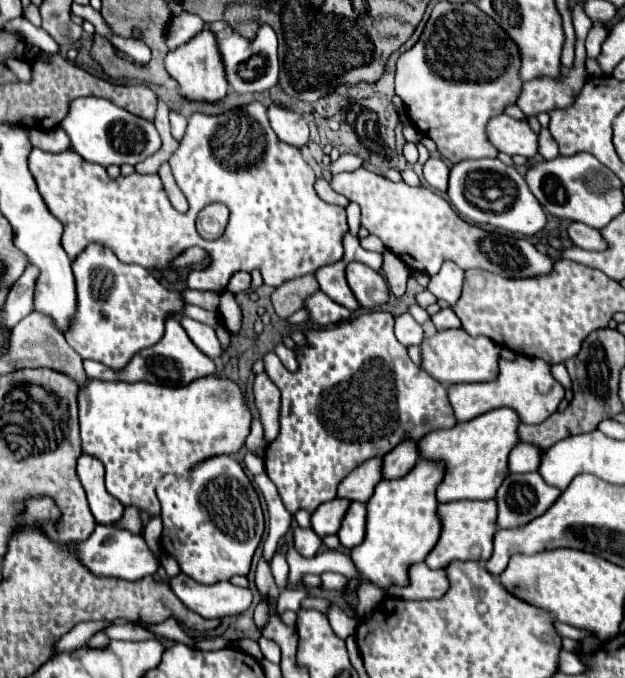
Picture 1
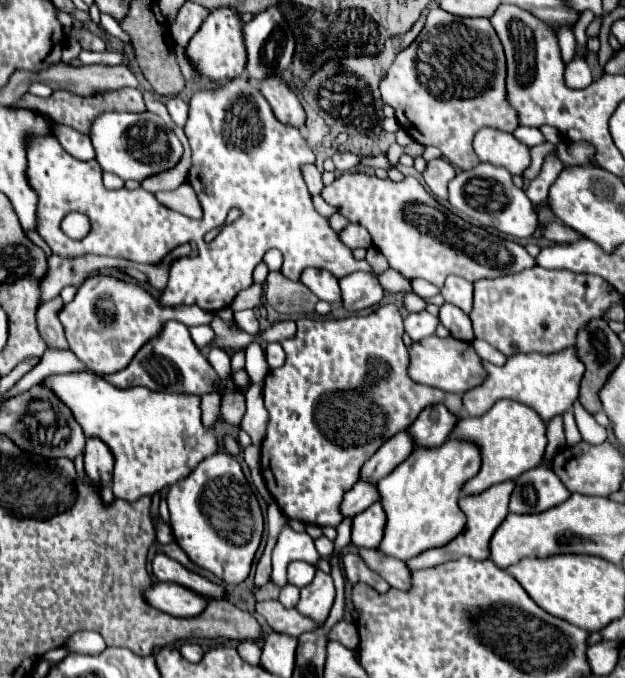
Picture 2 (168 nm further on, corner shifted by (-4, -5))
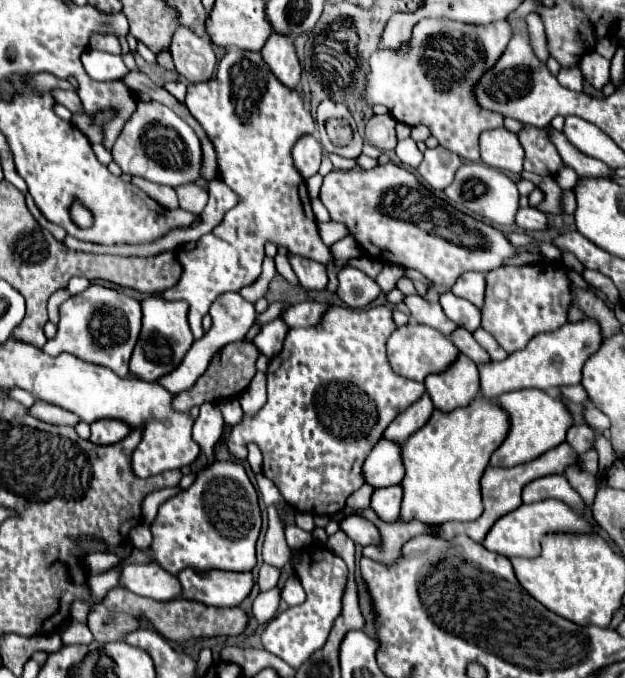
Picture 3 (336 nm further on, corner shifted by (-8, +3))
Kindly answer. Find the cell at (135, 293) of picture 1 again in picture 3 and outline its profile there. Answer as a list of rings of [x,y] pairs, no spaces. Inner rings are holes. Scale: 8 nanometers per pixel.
[[[92,283],[82,295],[72,295],[62,303],[58,333],[52,341],[46,341],[42,351],[52,357],[72,353],[88,363],[104,365],[120,377],[128,377],[128,361],[140,335],[140,323],[142,307],[138,299]]]

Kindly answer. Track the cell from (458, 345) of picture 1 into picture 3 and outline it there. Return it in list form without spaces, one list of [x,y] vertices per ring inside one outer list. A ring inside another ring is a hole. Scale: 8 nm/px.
[[[408,323],[404,327],[398,327],[390,339],[388,339],[388,361],[392,365],[392,369],[408,379],[414,381],[424,381],[430,373],[442,373],[446,371],[460,355],[458,347],[446,337],[440,335],[440,331],[426,327],[426,325],[418,325],[418,323]]]

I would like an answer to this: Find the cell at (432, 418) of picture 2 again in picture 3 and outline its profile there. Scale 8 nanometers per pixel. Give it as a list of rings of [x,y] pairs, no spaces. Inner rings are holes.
[[[466,355],[440,375],[428,375],[424,381],[426,393],[430,395],[434,409],[442,413],[452,413],[458,407],[468,407],[478,395],[478,369],[476,363]]]

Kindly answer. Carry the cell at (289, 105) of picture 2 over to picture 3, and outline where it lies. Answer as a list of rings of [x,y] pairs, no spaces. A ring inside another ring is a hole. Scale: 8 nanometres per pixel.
[[[272,33],[260,53],[268,69],[276,75],[276,79],[284,87],[296,91],[300,83],[300,63],[298,63],[292,39]]]

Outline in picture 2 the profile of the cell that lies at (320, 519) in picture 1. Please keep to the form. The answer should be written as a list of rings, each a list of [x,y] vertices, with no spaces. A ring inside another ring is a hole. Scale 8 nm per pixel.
[[[360,479],[350,491],[346,491],[344,501],[342,501],[342,515],[344,517],[354,517],[360,511],[368,509],[374,501],[380,499],[380,491],[376,483],[368,483]]]

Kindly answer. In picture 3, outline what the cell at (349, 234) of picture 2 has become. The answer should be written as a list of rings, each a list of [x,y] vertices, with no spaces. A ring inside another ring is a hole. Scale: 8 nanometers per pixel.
[[[336,221],[318,223],[318,229],[320,229],[320,237],[322,237],[322,241],[326,245],[334,245],[336,241],[340,241],[340,239],[350,235],[350,229],[344,223],[336,223]]]

